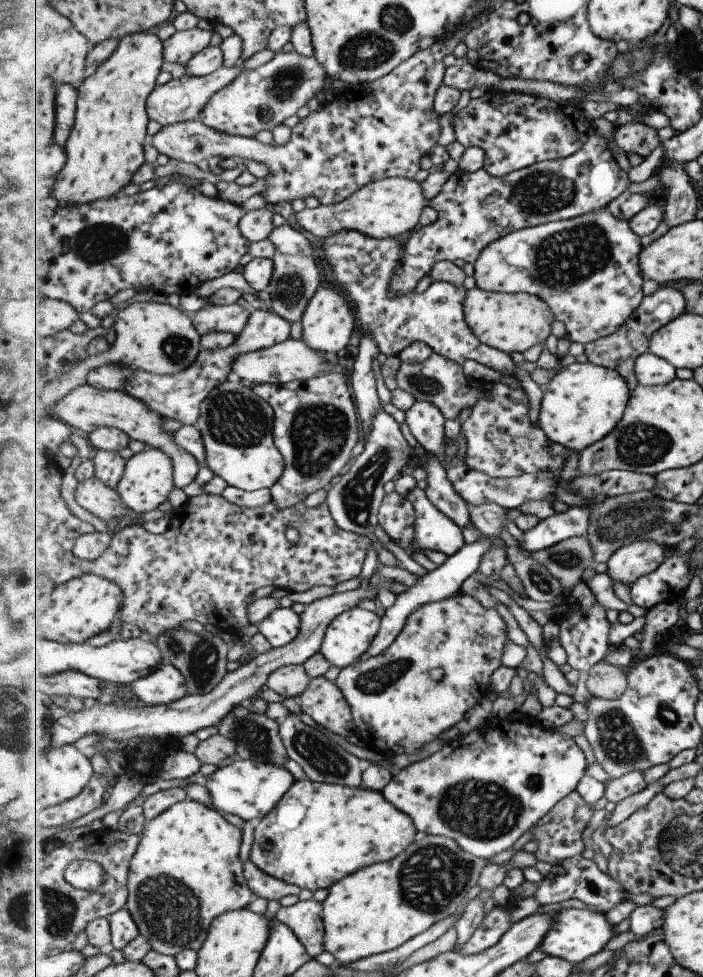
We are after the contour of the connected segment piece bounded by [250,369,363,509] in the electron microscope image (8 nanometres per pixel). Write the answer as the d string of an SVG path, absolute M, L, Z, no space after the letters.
M338 369L287 384L250 384L262 399L272 404L275 412L274 436L286 462L284 475L271 489L279 508L295 507L307 500L309 494L325 488L349 464L353 448L363 438L359 436L356 400L347 373L346 369Z

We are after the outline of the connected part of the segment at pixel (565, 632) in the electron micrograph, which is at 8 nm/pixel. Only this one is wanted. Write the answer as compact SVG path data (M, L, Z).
M596 604L587 610L571 612L560 622L560 636L568 654L568 664L575 670L591 670L605 660L613 648L609 645L607 610Z

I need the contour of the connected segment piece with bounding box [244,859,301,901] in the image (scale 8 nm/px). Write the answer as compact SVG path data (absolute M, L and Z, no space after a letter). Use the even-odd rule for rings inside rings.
M251 859L244 864L244 876L257 897L281 901L286 896L301 894L301 887L271 876Z

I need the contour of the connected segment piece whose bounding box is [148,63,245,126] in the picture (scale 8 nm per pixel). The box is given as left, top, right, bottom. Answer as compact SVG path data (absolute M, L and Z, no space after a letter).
M239 63L234 67L224 66L210 75L196 77L187 74L179 78L173 78L167 84L158 84L156 90L148 98L150 120L156 120L163 126L199 120L201 112L209 104L213 95L231 84L243 71L245 70Z

